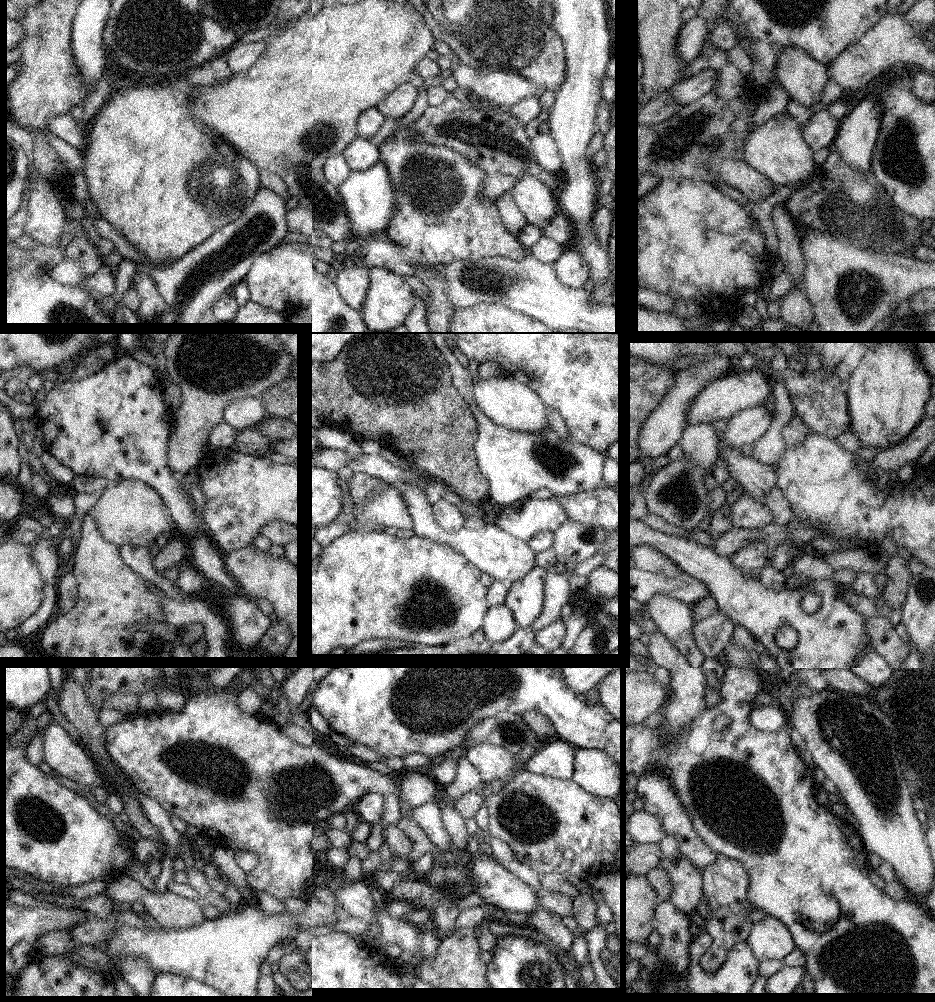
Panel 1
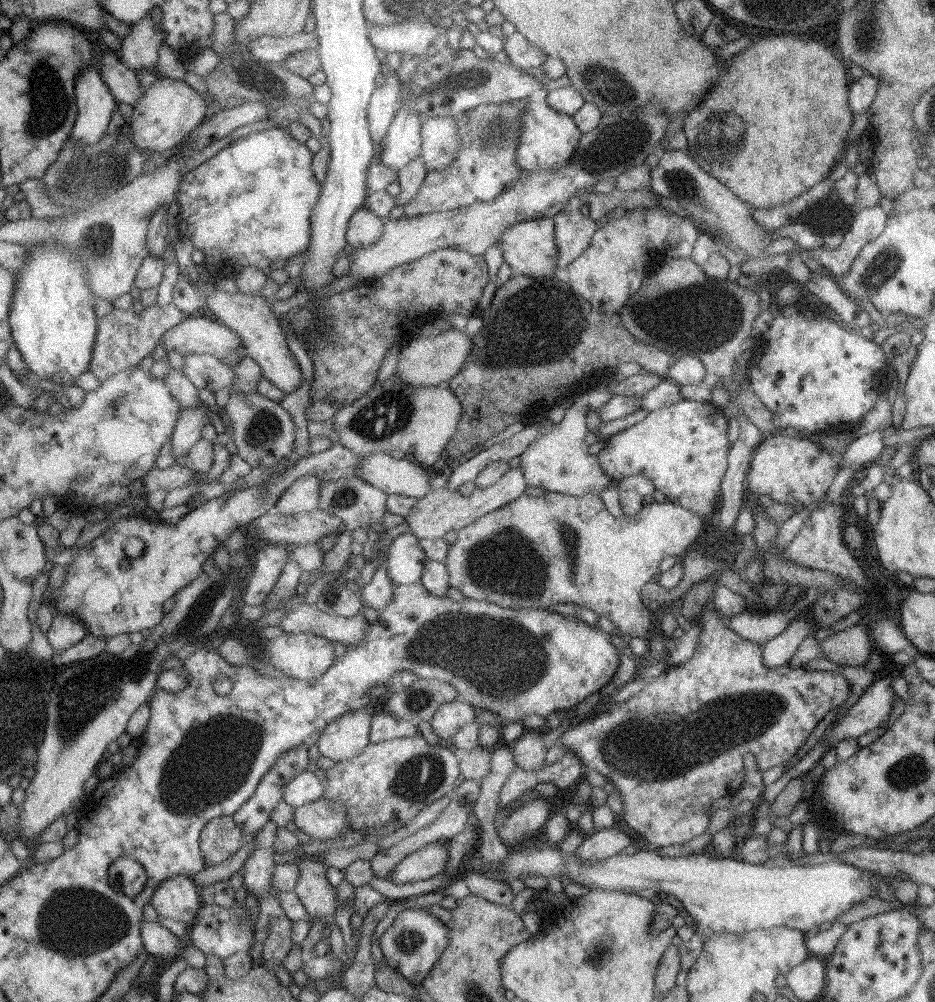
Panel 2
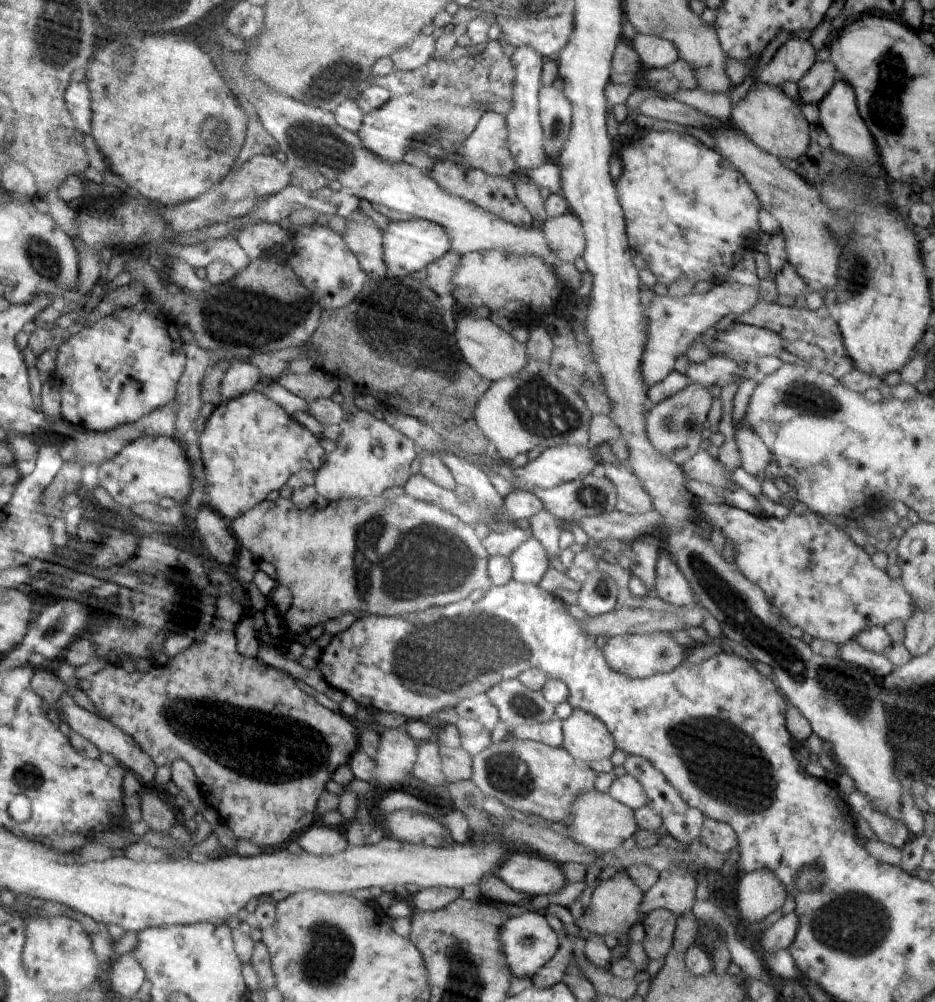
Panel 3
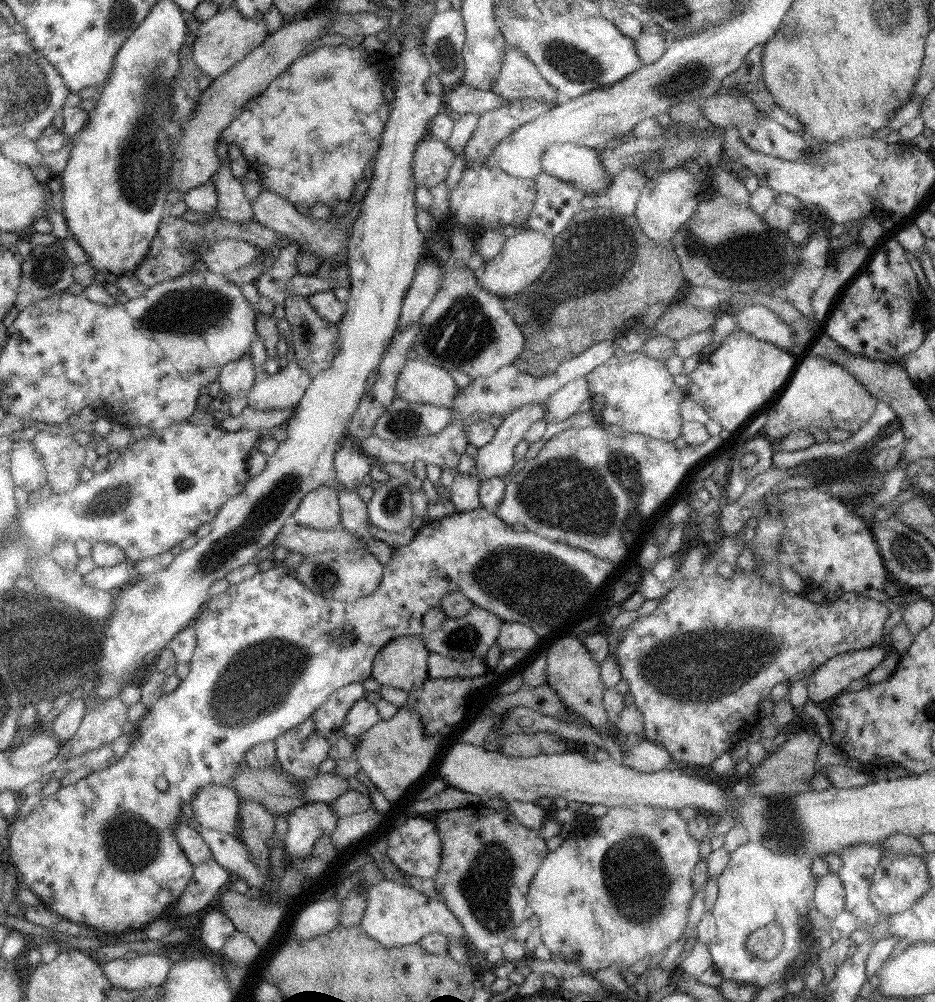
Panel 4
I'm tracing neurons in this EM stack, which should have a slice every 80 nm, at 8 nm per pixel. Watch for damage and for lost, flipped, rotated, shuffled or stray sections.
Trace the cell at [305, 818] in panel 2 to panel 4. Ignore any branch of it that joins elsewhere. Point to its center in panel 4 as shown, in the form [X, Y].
[392, 753]

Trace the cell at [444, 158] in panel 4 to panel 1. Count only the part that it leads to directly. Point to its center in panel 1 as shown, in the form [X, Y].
[572, 268]

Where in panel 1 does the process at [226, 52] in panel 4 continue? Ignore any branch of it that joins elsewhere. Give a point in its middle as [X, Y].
[777, 148]

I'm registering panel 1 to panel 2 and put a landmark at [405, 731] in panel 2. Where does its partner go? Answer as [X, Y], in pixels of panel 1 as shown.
[534, 768]

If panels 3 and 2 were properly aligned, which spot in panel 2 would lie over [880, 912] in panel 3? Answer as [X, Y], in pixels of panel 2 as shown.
[54, 912]

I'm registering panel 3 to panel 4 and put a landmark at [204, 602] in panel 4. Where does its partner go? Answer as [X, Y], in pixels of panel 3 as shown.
[781, 687]

